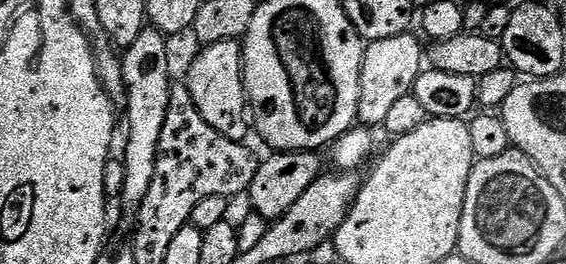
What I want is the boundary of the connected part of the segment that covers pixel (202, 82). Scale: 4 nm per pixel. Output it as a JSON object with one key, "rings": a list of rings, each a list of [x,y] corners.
{"rings":[[[239,40],[219,41],[213,45],[205,45],[186,72],[188,94],[192,97],[192,105],[214,128],[225,137],[243,138],[244,121],[240,116],[244,113],[244,54]]]}

